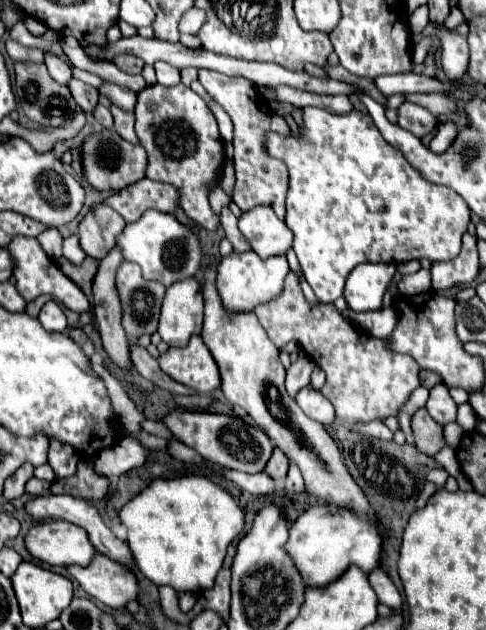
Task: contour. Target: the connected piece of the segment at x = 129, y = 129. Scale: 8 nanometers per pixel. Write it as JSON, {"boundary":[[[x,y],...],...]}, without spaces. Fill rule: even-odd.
{"boundary":[[[100,96],[100,102],[112,110],[112,114],[114,114],[114,130],[116,130],[124,140],[128,140],[130,144],[140,144],[140,142],[138,142],[138,136],[136,136],[136,132],[134,132],[134,114],[128,114],[128,112],[116,108],[116,106],[114,106],[108,98],[104,98],[104,96]]]}

